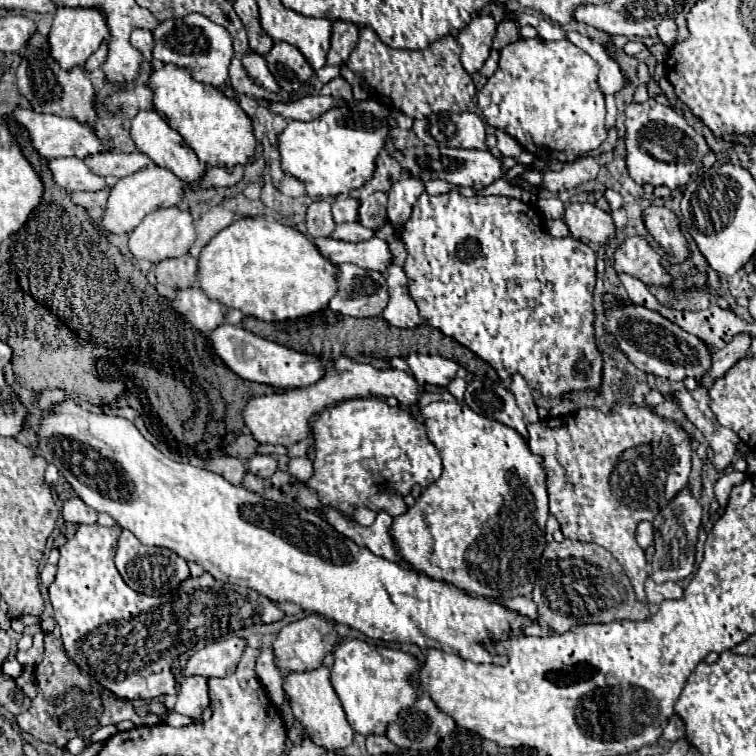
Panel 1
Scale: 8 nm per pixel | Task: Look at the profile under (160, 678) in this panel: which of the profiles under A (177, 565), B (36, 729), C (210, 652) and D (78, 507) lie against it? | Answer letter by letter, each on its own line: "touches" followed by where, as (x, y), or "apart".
A: touches (129, 585)
B: touches (73, 659)
C: touches (219, 638)
D: touches (87, 524)

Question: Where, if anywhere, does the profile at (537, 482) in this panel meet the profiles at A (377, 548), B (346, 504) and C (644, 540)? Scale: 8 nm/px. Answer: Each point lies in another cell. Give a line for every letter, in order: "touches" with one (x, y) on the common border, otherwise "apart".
A: touches (396, 544)
B: touches (439, 451)
C: apart

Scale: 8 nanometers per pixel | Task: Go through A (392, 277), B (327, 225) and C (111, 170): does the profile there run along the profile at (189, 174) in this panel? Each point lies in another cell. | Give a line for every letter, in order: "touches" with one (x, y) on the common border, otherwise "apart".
A: apart
B: apart
C: touches (146, 155)

